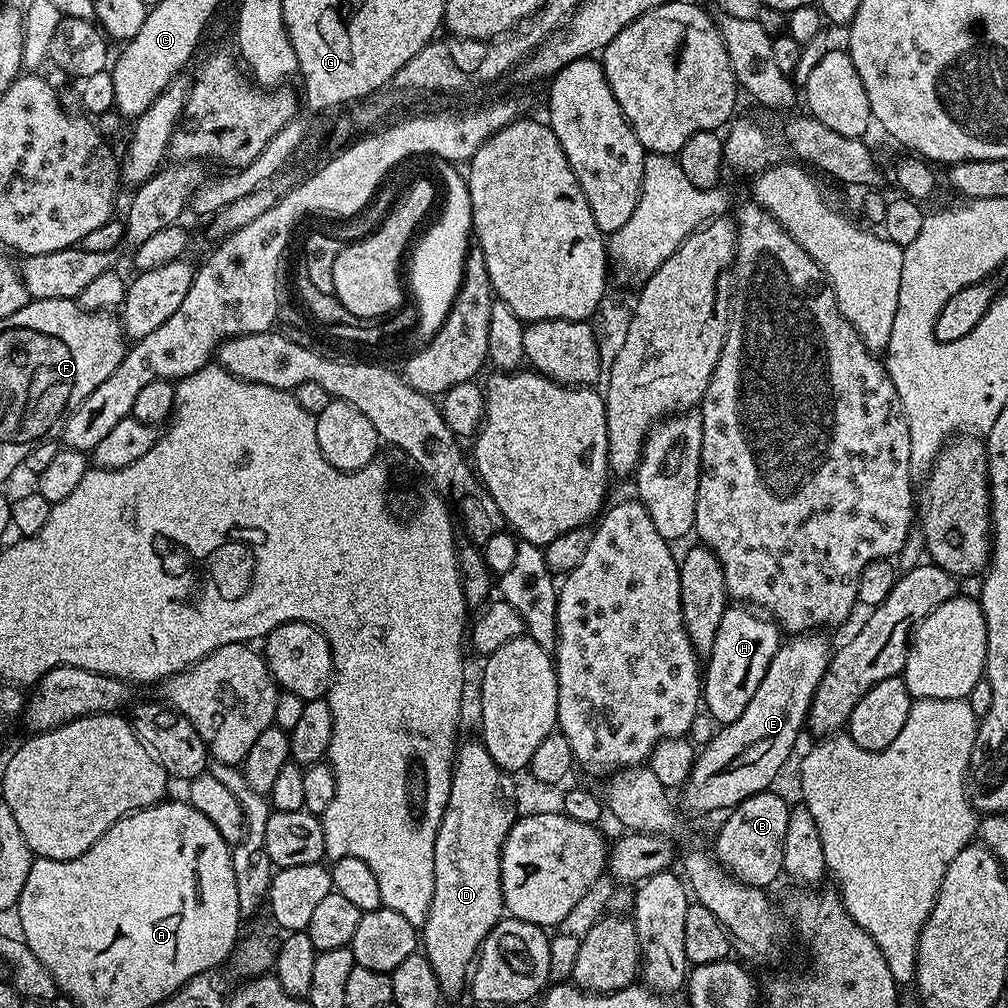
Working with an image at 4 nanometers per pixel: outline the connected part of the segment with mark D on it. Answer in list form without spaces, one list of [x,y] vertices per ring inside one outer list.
[[[473,738],[469,744],[461,743],[452,769],[450,798],[434,842],[434,898],[422,926],[422,952],[430,966],[434,966],[438,986],[445,997],[456,996],[463,988],[465,991],[470,980],[470,965],[484,945],[488,931],[505,915],[500,859],[504,840],[517,819],[513,773],[500,768],[479,739]]]

